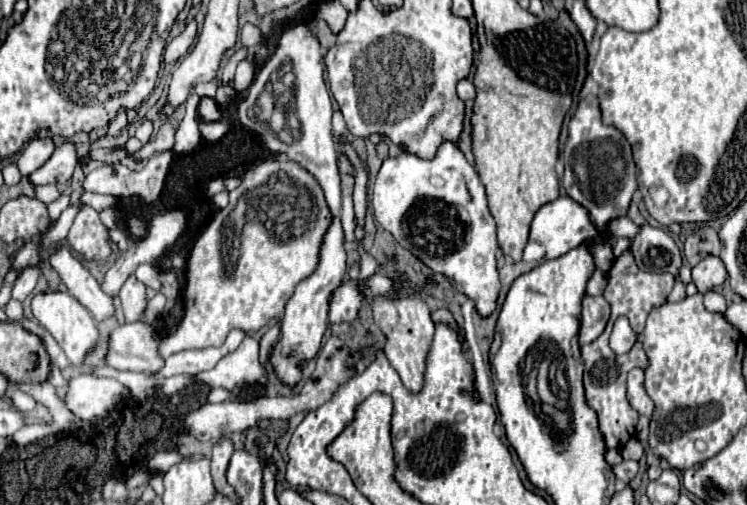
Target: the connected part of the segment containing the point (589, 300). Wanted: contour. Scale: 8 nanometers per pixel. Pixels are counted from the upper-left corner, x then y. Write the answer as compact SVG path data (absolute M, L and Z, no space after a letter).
M584 295L582 299L582 327L580 327L580 345L592 343L598 339L608 323L610 305L604 297Z

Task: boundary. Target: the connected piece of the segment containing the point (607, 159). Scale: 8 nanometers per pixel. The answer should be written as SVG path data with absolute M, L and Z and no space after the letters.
M594 95L580 99L576 113L568 125L568 143L564 147L564 189L566 193L590 211L594 225L604 231L608 221L628 213L630 199L636 191L636 167L632 159L630 143L624 135L602 125L600 105Z

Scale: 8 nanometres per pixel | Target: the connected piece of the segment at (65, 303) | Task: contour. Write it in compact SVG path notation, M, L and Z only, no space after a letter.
M42 293L42 295L36 295L32 299L32 313L40 321L40 325L48 329L48 333L56 339L56 343L62 347L62 351L66 353L66 357L74 365L82 365L86 355L98 343L98 327L96 327L94 317L70 293Z

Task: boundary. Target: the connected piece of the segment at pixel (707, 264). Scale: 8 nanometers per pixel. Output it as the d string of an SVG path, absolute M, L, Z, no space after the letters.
M708 257L692 269L692 281L700 293L712 291L726 281L726 267L718 257Z

